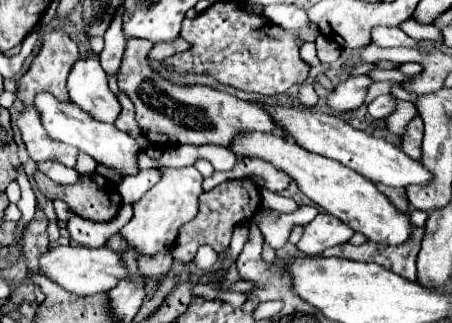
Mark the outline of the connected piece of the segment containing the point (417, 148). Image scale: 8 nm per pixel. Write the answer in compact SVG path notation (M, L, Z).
M416 115L402 139L402 151L414 161L422 159L422 137L424 137L424 123L422 123L422 117Z

